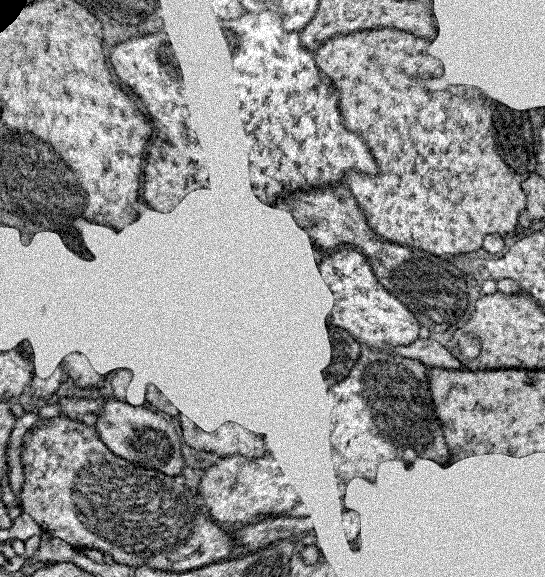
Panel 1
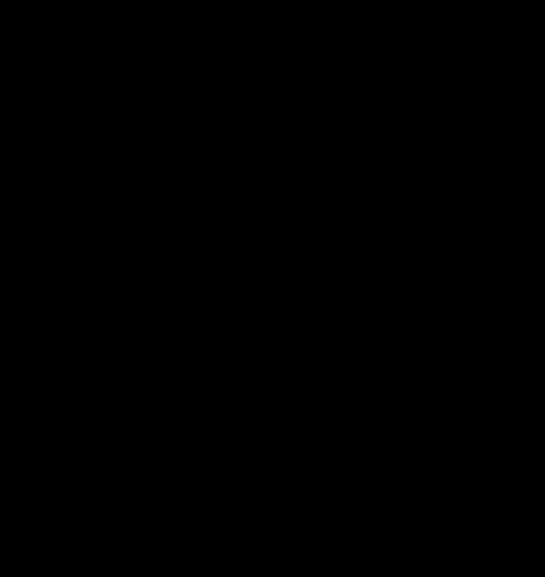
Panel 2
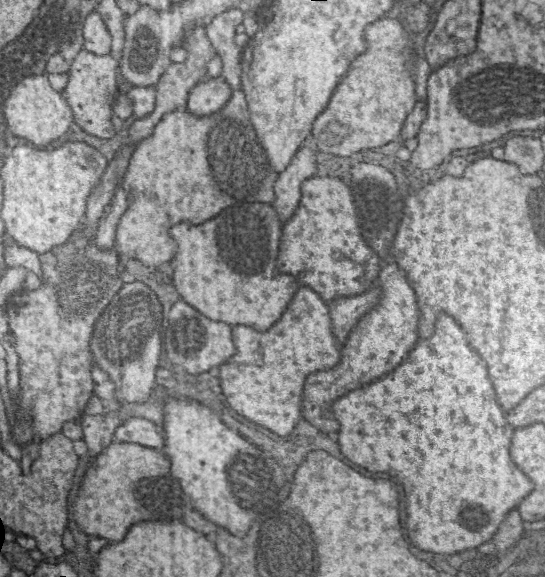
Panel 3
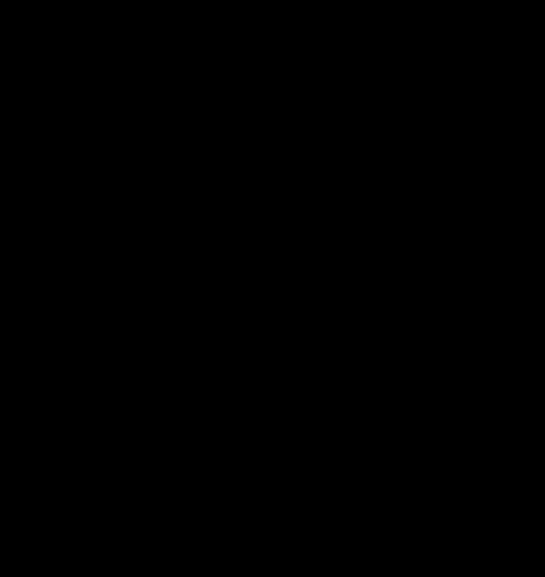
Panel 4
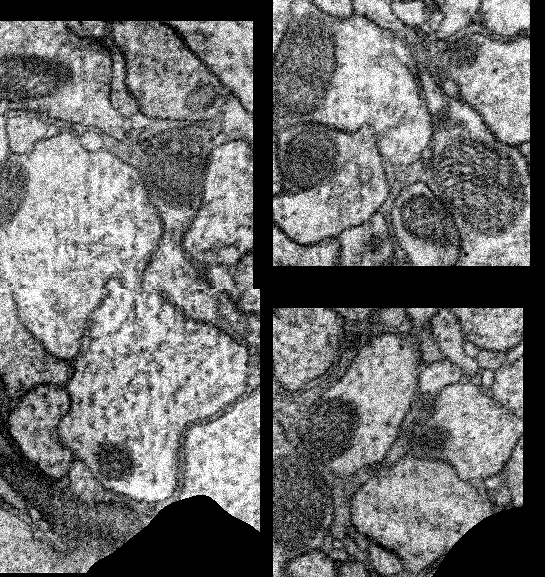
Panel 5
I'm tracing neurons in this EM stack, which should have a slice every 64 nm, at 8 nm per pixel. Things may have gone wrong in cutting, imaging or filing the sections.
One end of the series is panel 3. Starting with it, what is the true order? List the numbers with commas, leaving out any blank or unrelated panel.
3, 5, 1

